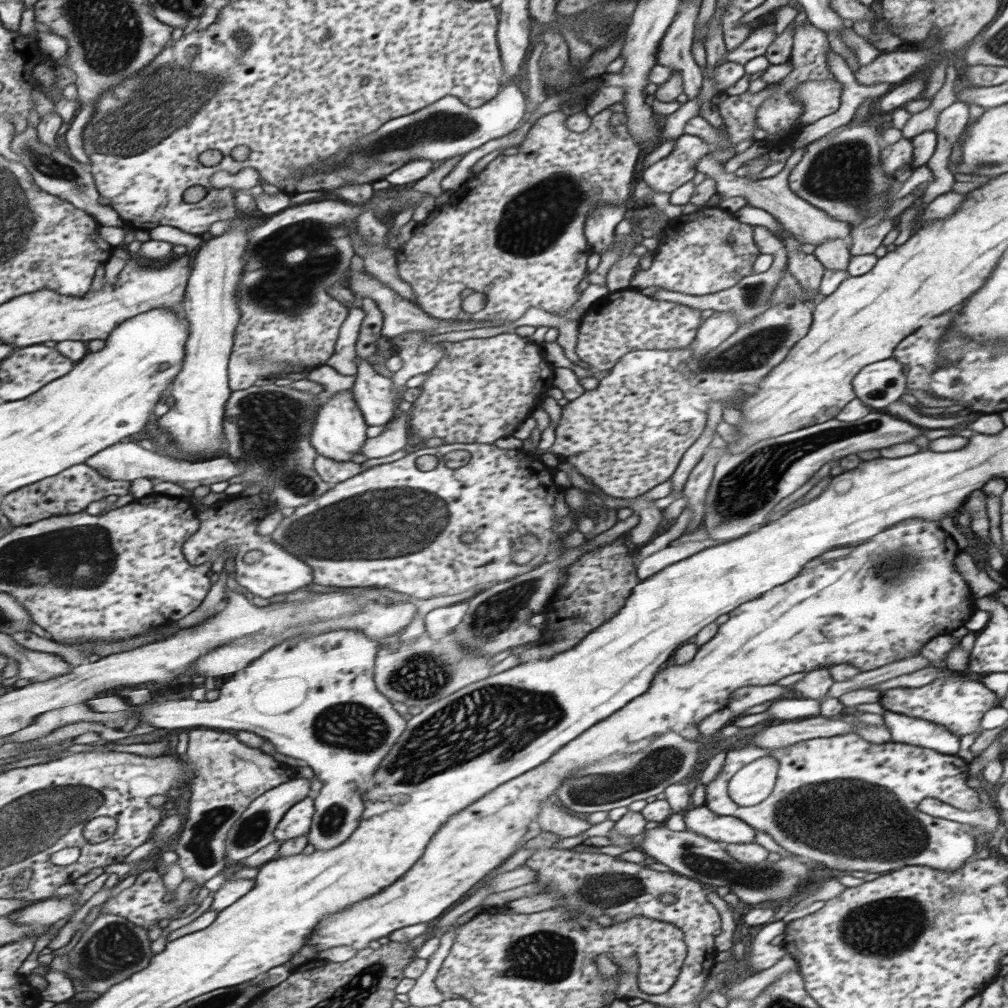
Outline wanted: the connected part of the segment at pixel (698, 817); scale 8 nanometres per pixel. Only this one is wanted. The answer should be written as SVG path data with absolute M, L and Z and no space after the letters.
M704 804L683 812L685 830L701 834L723 845L754 842L755 829L735 817L713 814Z

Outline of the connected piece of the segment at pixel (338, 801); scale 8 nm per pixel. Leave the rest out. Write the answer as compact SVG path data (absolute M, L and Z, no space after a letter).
M355 782L326 783L315 801L315 816L309 833L309 843L316 850L333 850L341 846L349 835L357 828L359 816L363 812L360 793Z

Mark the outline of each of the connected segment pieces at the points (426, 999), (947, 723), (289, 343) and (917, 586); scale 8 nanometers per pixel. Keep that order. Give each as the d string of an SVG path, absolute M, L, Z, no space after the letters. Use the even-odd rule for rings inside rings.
M453 924L438 938L439 945L436 952L427 957L427 965L423 969L423 974L415 979L415 984L406 993L406 1004L409 1006L433 1006L444 1000L441 992L435 988L433 979L435 979L443 959L449 953L457 927L459 925Z
M947 676L935 678L930 684L916 688L897 687L881 692L879 704L885 710L907 714L917 718L925 718L929 722L935 722L953 731L959 738L969 733L981 733L979 721L983 713L997 705L997 696L983 683L975 680L967 680L961 676Z
M405 188L395 192L391 200L371 198L361 206L349 206L345 202L335 200L295 205L273 215L266 223L252 228L252 240L248 246L249 256L246 254L248 264L245 265L245 276L244 280L241 280L240 292L237 293L237 302L241 306L241 324L240 328L237 328L236 344L229 363L229 380L233 393L251 388L261 378L279 377L289 364L318 367L335 354L339 332L343 322L348 320L349 308L333 297L329 293L329 288L335 284L347 286L349 264L353 258L349 234L356 224L357 216L363 212L375 212L375 206L381 214L389 212L395 206L411 207L419 204L425 196L425 193Z
M909 518L909 522L901 522L901 526L889 526L881 538L875 536L873 542L867 540L865 546L853 546L839 556L833 556L833 552L837 550L821 554L821 558L817 558L817 562L813 562L813 566L809 566L801 578L793 577L793 582L785 581L785 586L773 587L769 594L737 606L728 613L729 617L717 627L715 634L697 648L687 664L665 667L661 674L657 674L657 678L653 678L649 694L643 693L637 702L629 701L629 706L605 717L605 722L596 722L584 730L577 742L565 745L567 750L557 750L549 762L545 761L545 766L539 765L537 770L528 770L529 774L520 774L521 778L513 777L513 782L505 781L505 784L477 800L477 806L469 806L469 810L453 814L453 818L441 826L441 834L437 834L433 842L428 842L423 856L408 873L379 894L367 898L367 901L353 905L344 913L325 918L317 925L317 932L313 932L309 938L308 946L316 948L317 953L338 946L350 946L355 951L361 951L368 948L367 942L389 936L397 928L419 922L428 923L431 918L441 916L445 908L459 900L473 884L477 884L489 870L497 868L515 850L513 846L525 834L527 822L531 822L535 814L540 814L545 798L553 794L563 779L607 755L641 751L661 734L669 731L678 733L687 726L697 726L707 715L727 706L727 698L735 688L753 684L765 686L795 672L809 672L817 666L830 667L847 662L859 672L873 670L895 662L897 658L919 654L919 648L931 638L962 629L971 612L974 612L974 604L969 602L970 588L967 588L953 563L959 549L942 528L937 527L936 521Z

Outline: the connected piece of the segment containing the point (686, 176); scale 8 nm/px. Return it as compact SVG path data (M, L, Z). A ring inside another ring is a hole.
M681 134L675 139L671 152L639 172L639 178L657 194L668 194L695 176L695 162L708 154L709 143L703 139Z

